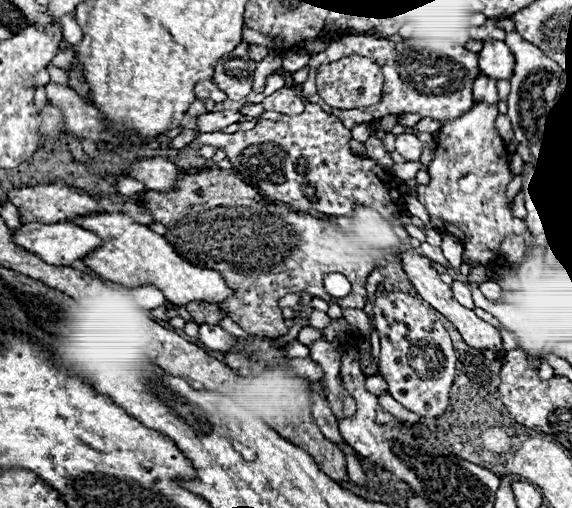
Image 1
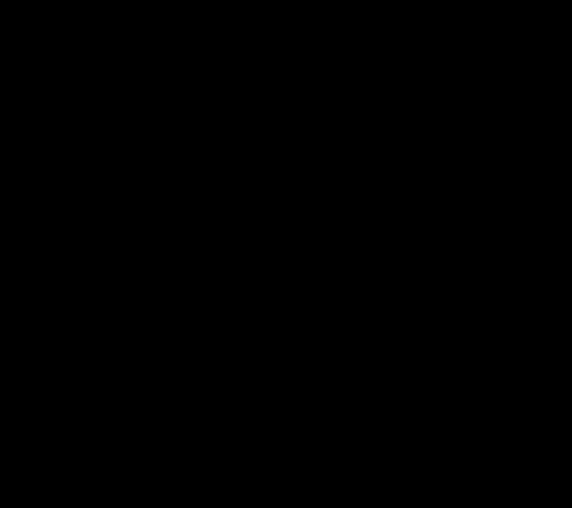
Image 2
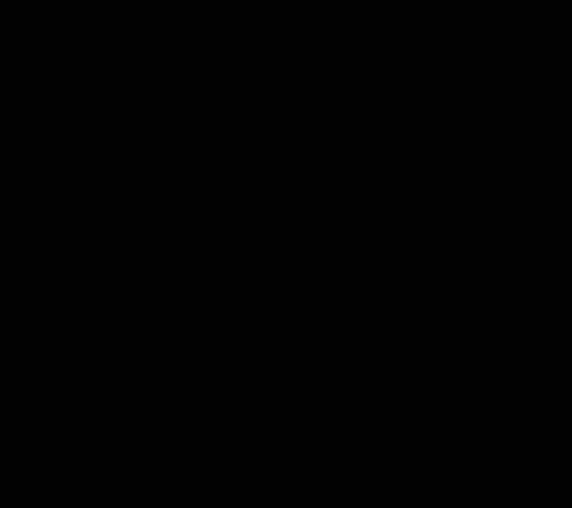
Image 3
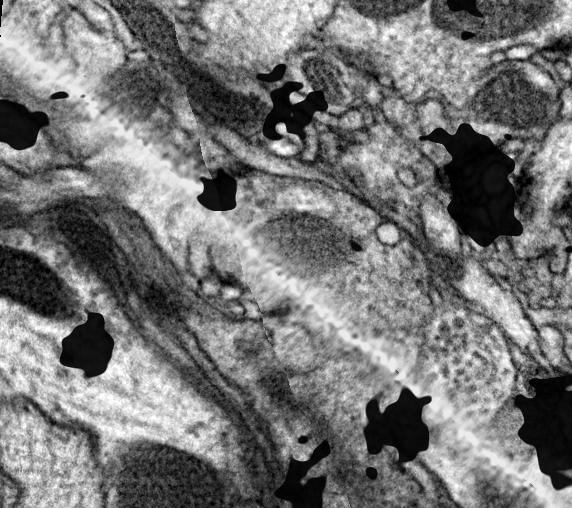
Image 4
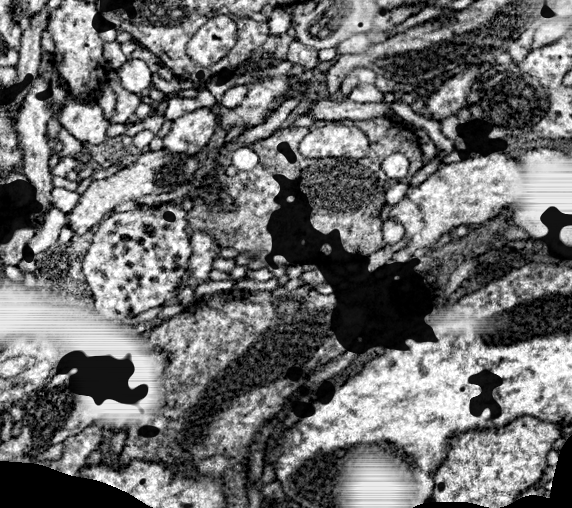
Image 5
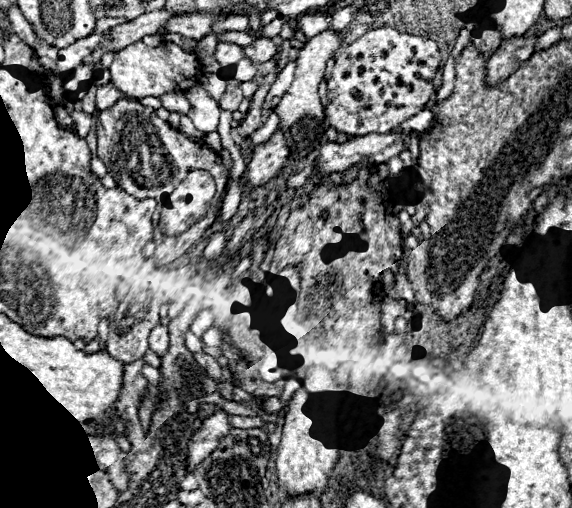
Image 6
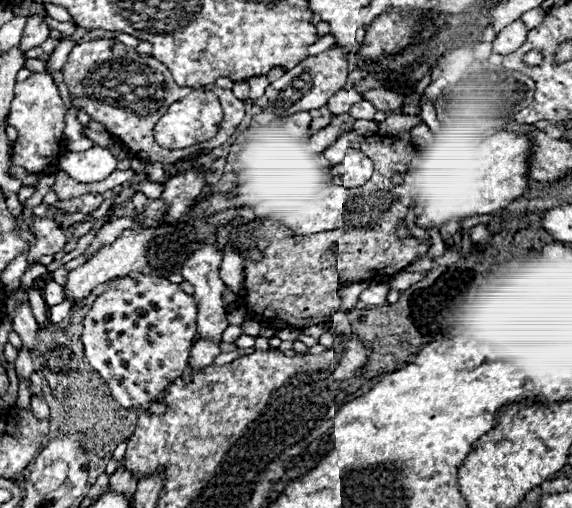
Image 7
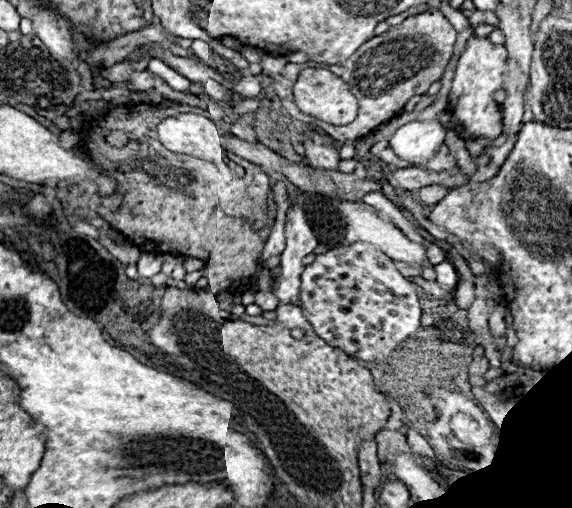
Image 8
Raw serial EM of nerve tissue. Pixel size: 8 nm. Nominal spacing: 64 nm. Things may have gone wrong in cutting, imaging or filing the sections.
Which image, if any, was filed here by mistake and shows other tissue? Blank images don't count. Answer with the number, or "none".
none

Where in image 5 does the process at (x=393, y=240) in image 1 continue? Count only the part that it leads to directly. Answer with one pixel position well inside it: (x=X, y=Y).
(x=189, y=135)

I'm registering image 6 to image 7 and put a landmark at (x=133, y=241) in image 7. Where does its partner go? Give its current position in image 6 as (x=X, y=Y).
(x=286, y=116)

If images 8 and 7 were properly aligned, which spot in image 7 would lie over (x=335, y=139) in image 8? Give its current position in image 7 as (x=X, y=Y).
(x=172, y=164)

